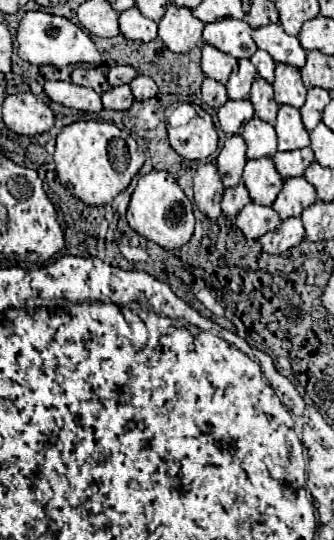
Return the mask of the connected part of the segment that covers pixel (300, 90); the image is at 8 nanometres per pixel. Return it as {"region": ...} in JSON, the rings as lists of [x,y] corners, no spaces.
{"region":[[[288,63],[276,65],[276,79],[272,83],[274,99],[278,105],[302,107],[306,101],[306,87],[302,83],[302,75],[298,67],[288,67]]]}

